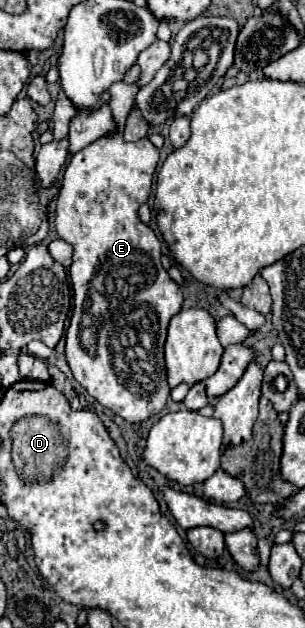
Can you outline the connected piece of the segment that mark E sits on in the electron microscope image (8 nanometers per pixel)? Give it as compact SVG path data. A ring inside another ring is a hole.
M156 39L156 41L154 41L148 49L144 49L144 51L140 53L140 57L138 57L138 65L142 67L140 83L138 83L136 87L128 87L126 83L114 83L114 85L110 87L112 99L110 99L108 105L110 105L110 109L112 109L112 119L114 119L114 123L116 123L116 131L110 133L110 135L106 135L106 137L96 139L94 143L90 143L90 145L84 147L82 151L74 153L74 159L68 163L66 173L64 173L64 179L62 179L62 187L60 187L60 193L58 193L58 205L56 205L56 219L54 219L54 227L56 227L58 235L60 235L66 243L70 243L70 245L74 247L72 265L68 267L70 279L72 279L72 291L74 291L74 311L72 311L72 317L70 317L70 325L68 325L68 329L66 329L66 349L64 349L66 361L68 361L68 365L70 365L70 369L72 369L74 379L76 379L76 381L78 381L78 383L80 383L98 403L102 403L104 407L112 409L116 415L124 417L124 419L130 421L130 423L140 423L140 421L148 419L150 415L160 413L160 411L164 409L164 405L166 405L166 399L170 397L170 387L168 387L168 381L166 381L166 367L164 367L164 341L166 341L168 321L170 321L172 315L176 315L176 313L180 311L180 307L182 307L182 293L180 293L180 287L178 287L178 285L168 277L168 273L162 269L162 263L160 263L160 241L158 241L158 237L154 235L154 231L138 219L138 207L140 207L142 203L146 203L146 199L148 199L148 195L150 195L152 175L154 175L156 163L158 163L158 147L154 147L154 145L150 143L148 137L138 139L138 141L124 141L124 137L122 137L122 133L124 133L124 123L126 123L126 117L128 117L128 113L130 113L130 109L132 109L136 91L156 75L156 71L168 61L168 55L170 55L170 45L164 43L164 41L160 41L160 39ZM100 193L106 195L104 203L98 203L98 195L100 195Z

